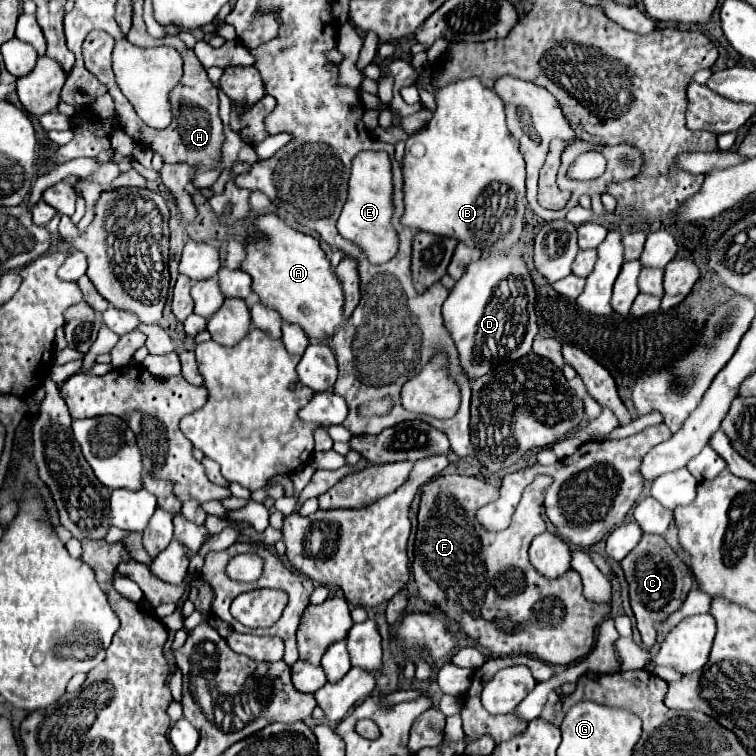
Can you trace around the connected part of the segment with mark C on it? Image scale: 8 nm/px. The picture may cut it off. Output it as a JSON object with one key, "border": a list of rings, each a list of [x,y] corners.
{"border":[[[645,533],[641,537],[639,545],[631,551],[631,555],[627,555],[621,561],[621,567],[623,567],[625,579],[629,583],[631,609],[633,609],[635,619],[637,619],[637,629],[643,637],[643,643],[647,647],[653,647],[655,635],[657,635],[655,627],[653,627],[655,621],[669,617],[673,611],[677,611],[683,605],[683,601],[693,585],[691,575],[689,575],[685,563],[665,543],[665,539],[659,535],[649,535],[649,533]]]}

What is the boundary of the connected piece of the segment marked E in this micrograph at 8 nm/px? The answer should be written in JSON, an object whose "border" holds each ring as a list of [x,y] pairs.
{"border":[[[361,151],[353,159],[349,177],[349,195],[337,221],[337,231],[341,237],[361,247],[365,257],[373,265],[389,261],[397,251],[397,235],[391,227],[391,213],[393,213],[391,193],[393,185],[390,157],[383,151]]]}

